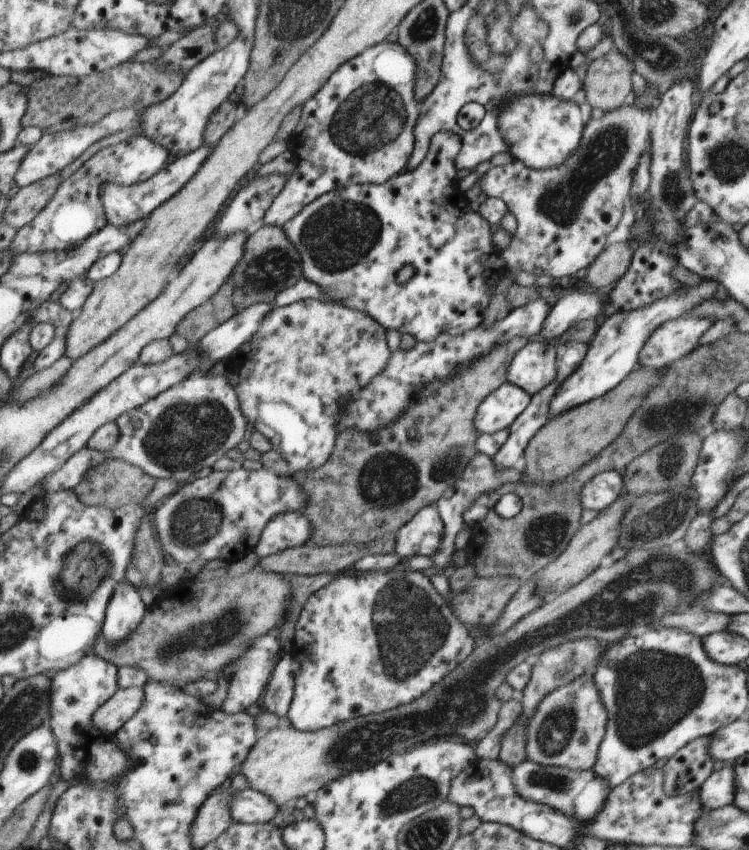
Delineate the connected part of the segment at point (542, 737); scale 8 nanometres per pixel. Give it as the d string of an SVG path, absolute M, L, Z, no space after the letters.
M584 674L555 688L525 724L527 760L567 770L593 770L598 759L598 747L605 737L607 716L602 694L591 675Z

